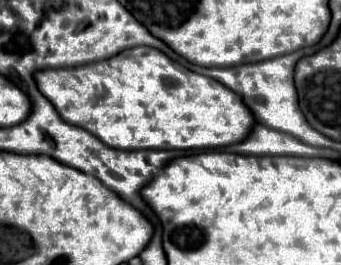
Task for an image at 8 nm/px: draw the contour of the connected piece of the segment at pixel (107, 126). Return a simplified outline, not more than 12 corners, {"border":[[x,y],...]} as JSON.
{"border":[[152,47],[46,69],[60,117],[114,149],[216,149],[240,95]]}

